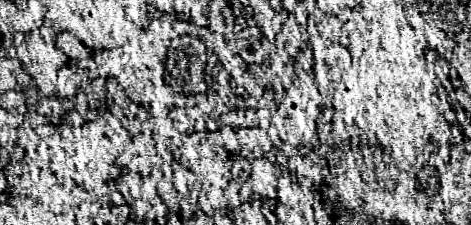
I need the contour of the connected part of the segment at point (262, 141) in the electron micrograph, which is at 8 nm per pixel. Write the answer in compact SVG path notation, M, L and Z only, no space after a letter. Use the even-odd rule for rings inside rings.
M242 128L236 134L238 134L238 144L240 144L240 154L248 162L254 162L258 156L262 156L270 148L268 134L258 128Z

